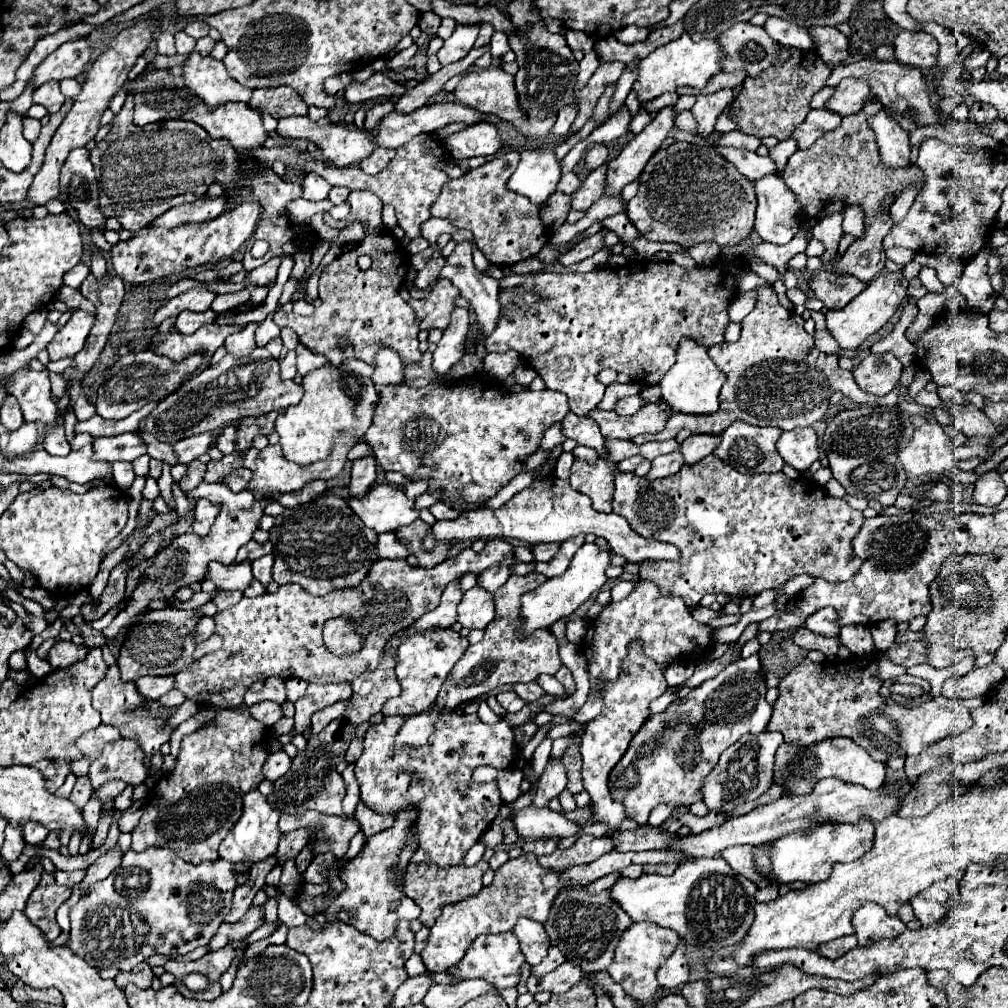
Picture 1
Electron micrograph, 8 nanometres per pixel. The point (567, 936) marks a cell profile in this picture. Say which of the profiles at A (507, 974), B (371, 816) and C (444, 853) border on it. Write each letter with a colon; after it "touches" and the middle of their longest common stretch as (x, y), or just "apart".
A: apart
B: apart
C: apart

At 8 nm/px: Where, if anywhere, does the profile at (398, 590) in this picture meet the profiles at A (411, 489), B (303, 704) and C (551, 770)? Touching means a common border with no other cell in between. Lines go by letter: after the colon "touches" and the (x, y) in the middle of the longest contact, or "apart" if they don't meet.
A: apart
B: touches (328, 683)
C: apart

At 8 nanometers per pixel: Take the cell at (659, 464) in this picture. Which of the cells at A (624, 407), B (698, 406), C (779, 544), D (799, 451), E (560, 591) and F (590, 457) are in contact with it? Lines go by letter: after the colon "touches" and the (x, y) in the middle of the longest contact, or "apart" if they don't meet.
A: apart
B: apart
C: touches (664, 476)
D: apart
E: apart
F: apart

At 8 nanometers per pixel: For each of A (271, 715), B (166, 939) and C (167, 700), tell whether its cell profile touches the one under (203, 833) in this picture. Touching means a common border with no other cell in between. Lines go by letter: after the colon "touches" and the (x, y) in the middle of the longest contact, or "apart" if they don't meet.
A: touches (256, 719)
B: touches (175, 852)
C: apart

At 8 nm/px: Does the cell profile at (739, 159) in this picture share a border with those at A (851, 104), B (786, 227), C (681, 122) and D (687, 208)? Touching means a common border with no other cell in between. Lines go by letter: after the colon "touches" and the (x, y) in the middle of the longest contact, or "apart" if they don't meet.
A: apart
B: touches (765, 175)
C: apart
D: touches (731, 164)

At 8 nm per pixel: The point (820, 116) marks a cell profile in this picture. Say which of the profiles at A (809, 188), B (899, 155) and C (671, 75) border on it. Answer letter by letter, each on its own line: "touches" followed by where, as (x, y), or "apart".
A: touches (821, 136)
B: apart
C: apart

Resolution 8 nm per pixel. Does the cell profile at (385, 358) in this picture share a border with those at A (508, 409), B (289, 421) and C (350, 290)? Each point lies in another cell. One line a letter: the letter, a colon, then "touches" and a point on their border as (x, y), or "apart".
A: touches (391, 384)
B: touches (372, 380)
C: touches (391, 350)

